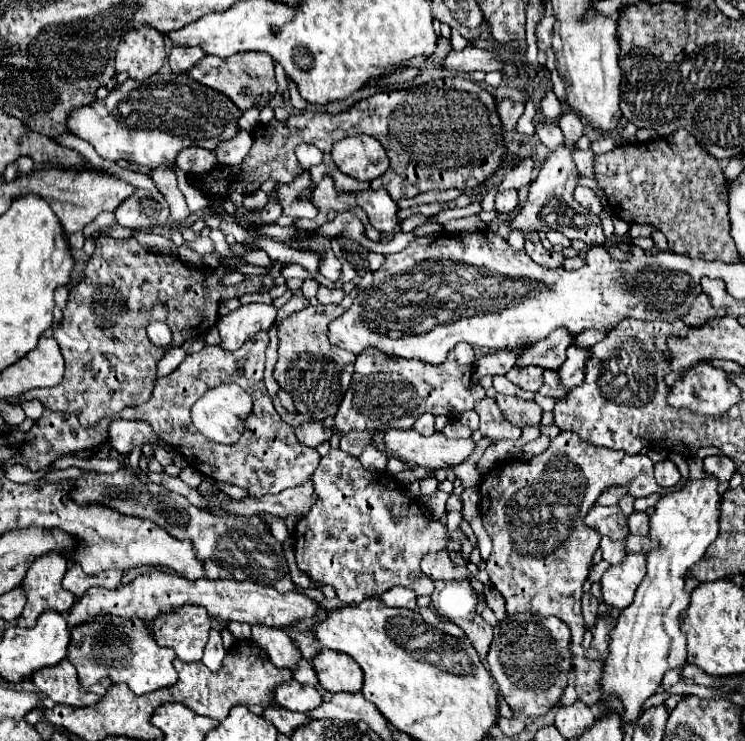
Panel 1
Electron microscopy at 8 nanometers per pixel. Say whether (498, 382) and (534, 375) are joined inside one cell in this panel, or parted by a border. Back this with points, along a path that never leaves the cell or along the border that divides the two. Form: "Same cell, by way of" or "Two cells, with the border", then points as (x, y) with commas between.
Two cells, with the border (506, 375), (509, 378), (509, 381), (511, 381), (511, 383), (518, 385), (519, 387), (521, 387), (521, 389), (532, 391), (534, 394)

